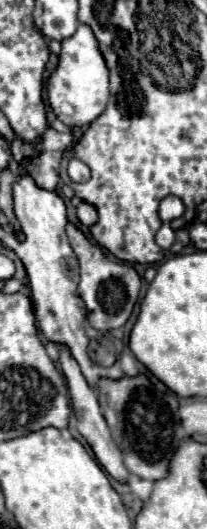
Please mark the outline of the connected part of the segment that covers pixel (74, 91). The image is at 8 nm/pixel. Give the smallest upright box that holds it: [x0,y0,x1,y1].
[47,24,109,128]

